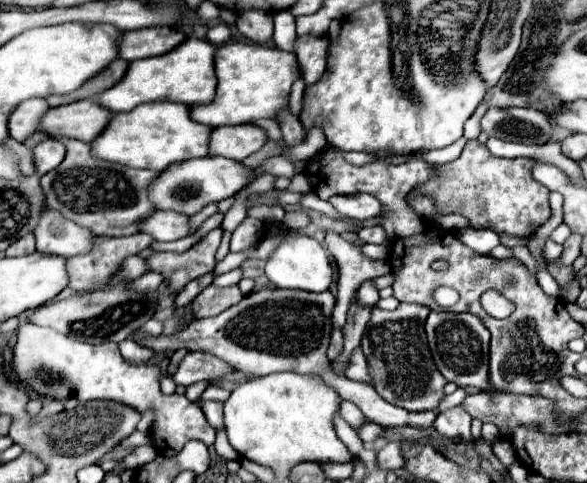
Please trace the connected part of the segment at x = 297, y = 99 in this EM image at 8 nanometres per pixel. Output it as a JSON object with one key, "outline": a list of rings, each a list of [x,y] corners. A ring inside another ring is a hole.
{"outline":[[[302,78],[294,82],[292,91],[290,93],[290,111],[296,113],[296,117],[300,117],[302,113],[302,95],[304,95],[304,89],[306,85]]]}

